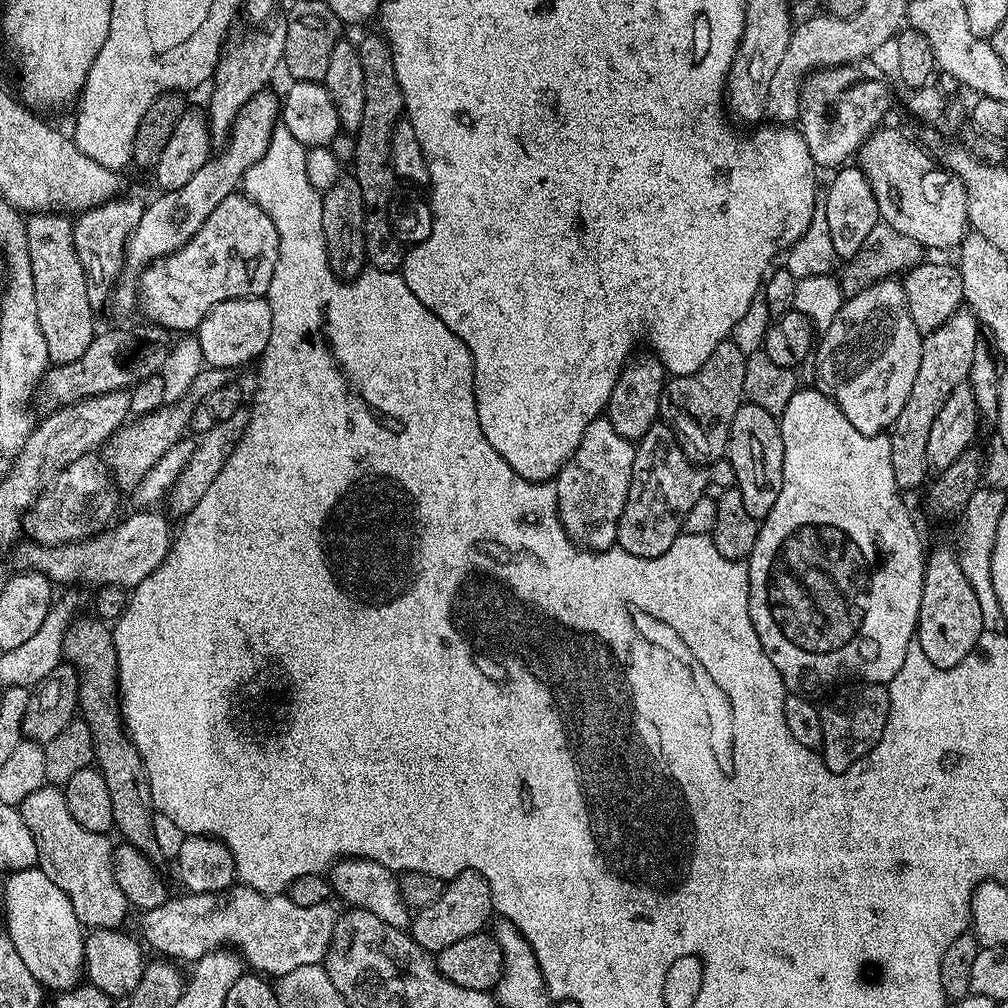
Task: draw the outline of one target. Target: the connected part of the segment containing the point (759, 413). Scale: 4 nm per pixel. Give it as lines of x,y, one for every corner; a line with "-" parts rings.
744,402
737,408
732,425
728,428
726,459
732,468
735,487
740,489
742,504
750,517
762,522
777,500
774,490
768,492
768,455
775,453
780,439
777,417
770,415
762,406

